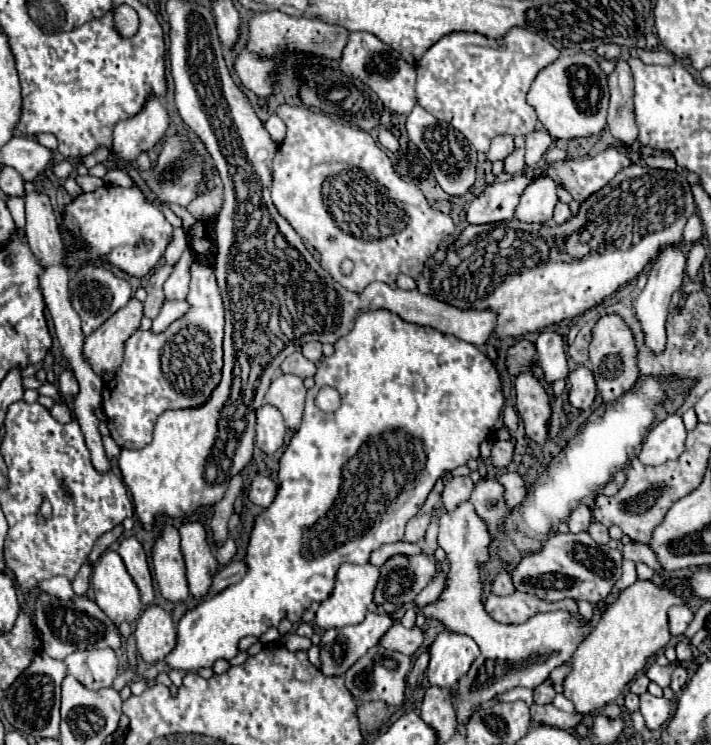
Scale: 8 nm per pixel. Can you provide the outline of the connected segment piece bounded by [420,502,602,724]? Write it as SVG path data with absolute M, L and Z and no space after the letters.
M462 502L454 512L444 512L442 518L440 518L440 524L438 524L438 544L440 548L444 548L448 560L450 560L450 572L448 572L448 578L446 578L446 588L444 592L440 594L440 598L432 604L428 604L426 608L422 608L420 612L426 614L428 618L436 618L440 622L444 622L452 632L460 632L460 634L468 634L480 648L480 656L474 660L472 666L484 666L488 664L488 668L494 668L494 666L500 666L504 668L504 674L490 680L490 682L482 682L482 684L474 684L476 678L466 674L460 682L458 682L458 688L456 688L456 708L458 708L458 722L464 724L468 722L472 710L476 704L484 702L484 700L492 700L496 694L500 692L508 692L516 686L524 686L524 688L536 688L540 686L548 674L562 666L564 662L570 660L570 656L574 654L574 650L578 648L578 644L590 634L590 630L598 624L602 612L598 608L594 608L594 616L590 620L584 620L580 622L578 618L570 616L568 612L546 612L546 614L536 614L534 618L530 618L528 622L524 624L500 624L496 620L492 620L482 602L480 602L480 596L482 596L482 582L480 582L480 564L488 560L488 544L490 544L490 534L488 534L488 528L486 528L486 522L474 512L474 506L470 502Z

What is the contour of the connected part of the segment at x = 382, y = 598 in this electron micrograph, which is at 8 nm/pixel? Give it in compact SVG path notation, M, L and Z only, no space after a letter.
M424 552L416 556L396 554L380 566L380 580L376 584L374 602L410 604L422 592L422 588L428 586L434 574L436 560L428 558Z

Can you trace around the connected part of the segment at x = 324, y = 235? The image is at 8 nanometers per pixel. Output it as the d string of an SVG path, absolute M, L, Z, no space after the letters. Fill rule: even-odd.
M287 104L278 106L275 114L284 121L287 131L272 164L272 202L290 226L318 250L320 266L344 288L358 294L376 280L394 284L398 274L418 278L426 260L454 234L454 220L432 208L418 186L404 182L394 172L390 158L380 150L376 140L358 126L344 124L344 120L338 121L334 116L332 119L307 107L302 110L302 107ZM344 258L354 262L354 272L350 276L340 272L340 262Z

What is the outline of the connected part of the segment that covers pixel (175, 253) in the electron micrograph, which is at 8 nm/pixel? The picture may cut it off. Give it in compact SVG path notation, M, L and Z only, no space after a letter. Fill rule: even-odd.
M174 227L172 240L165 250L165 262L173 266L186 250L186 234L182 227Z

